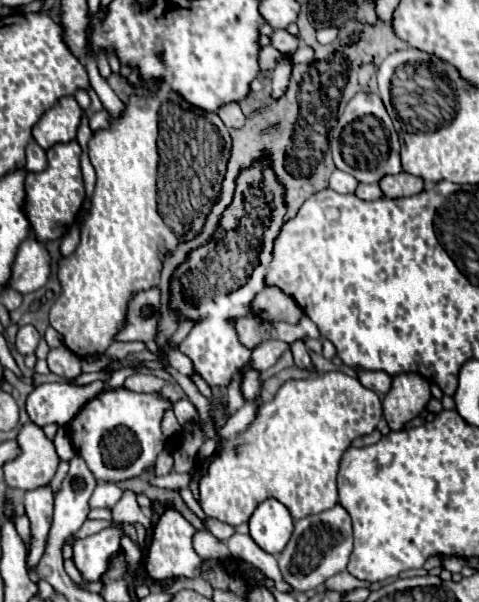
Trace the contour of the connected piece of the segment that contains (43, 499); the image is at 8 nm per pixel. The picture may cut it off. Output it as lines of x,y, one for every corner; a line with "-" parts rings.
40,486
26,492
26,516
32,524
32,550
28,554
28,566
36,566
40,554
44,552
44,538
48,536
48,526
52,524
52,488

